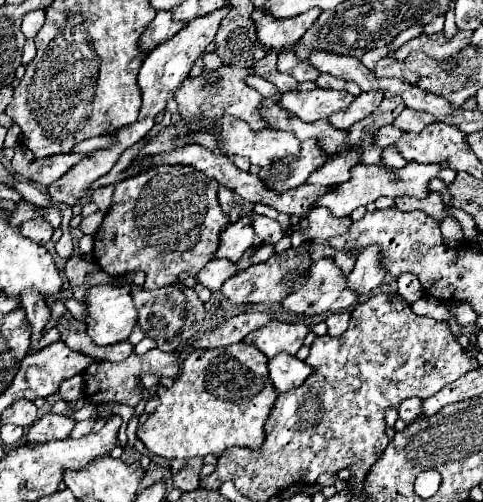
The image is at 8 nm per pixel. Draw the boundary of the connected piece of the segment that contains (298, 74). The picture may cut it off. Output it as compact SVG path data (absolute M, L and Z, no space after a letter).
M299 61L299 65L297 65L297 67L293 67L291 77L293 77L293 79L297 79L297 81L315 81L315 79L319 77L319 71L317 71L317 69L313 69L313 67L309 67L309 63Z

